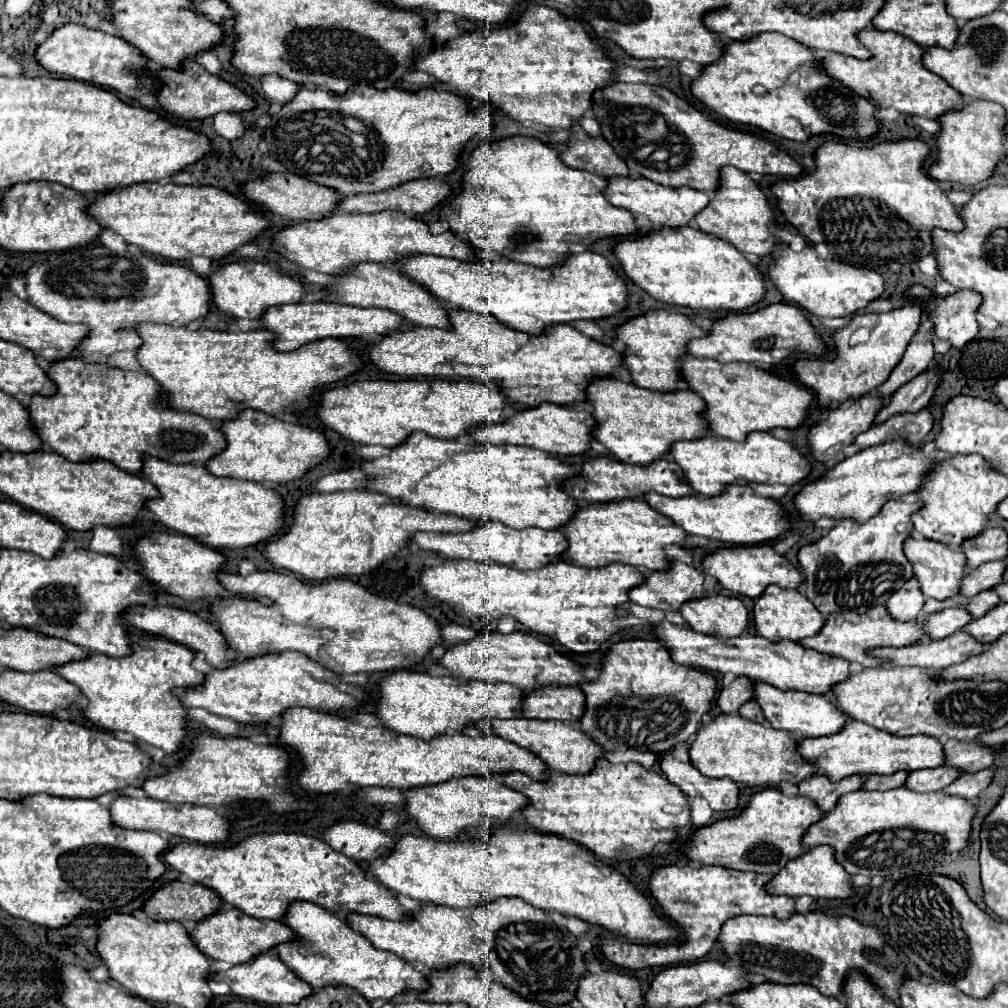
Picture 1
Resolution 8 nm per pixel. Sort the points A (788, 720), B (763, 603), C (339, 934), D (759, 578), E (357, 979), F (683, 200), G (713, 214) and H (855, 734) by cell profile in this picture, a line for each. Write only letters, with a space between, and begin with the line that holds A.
A
B
C E
D
F
G
H

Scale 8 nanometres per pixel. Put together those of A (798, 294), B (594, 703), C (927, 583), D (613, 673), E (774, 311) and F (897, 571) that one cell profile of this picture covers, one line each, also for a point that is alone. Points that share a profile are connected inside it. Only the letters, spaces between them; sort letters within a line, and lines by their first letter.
A
B D
C
E
F

